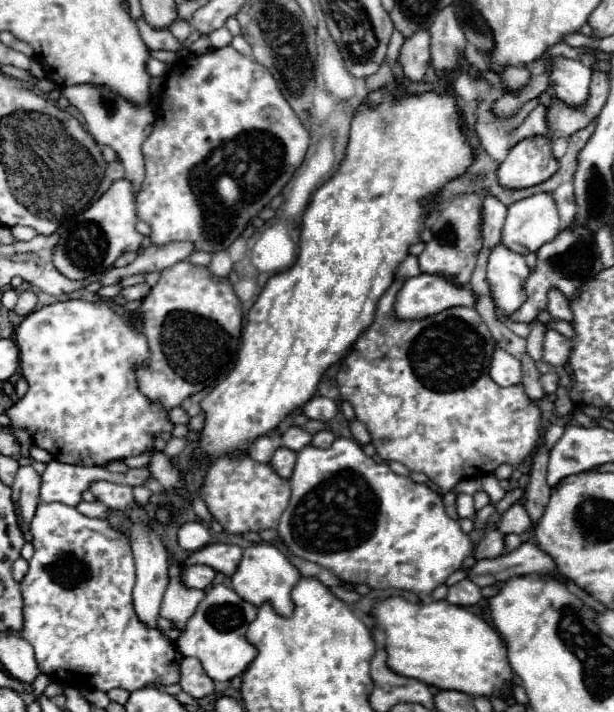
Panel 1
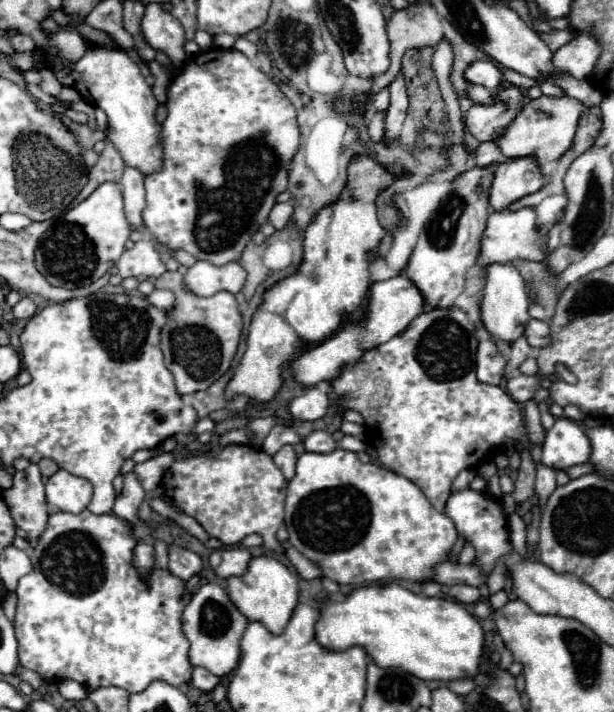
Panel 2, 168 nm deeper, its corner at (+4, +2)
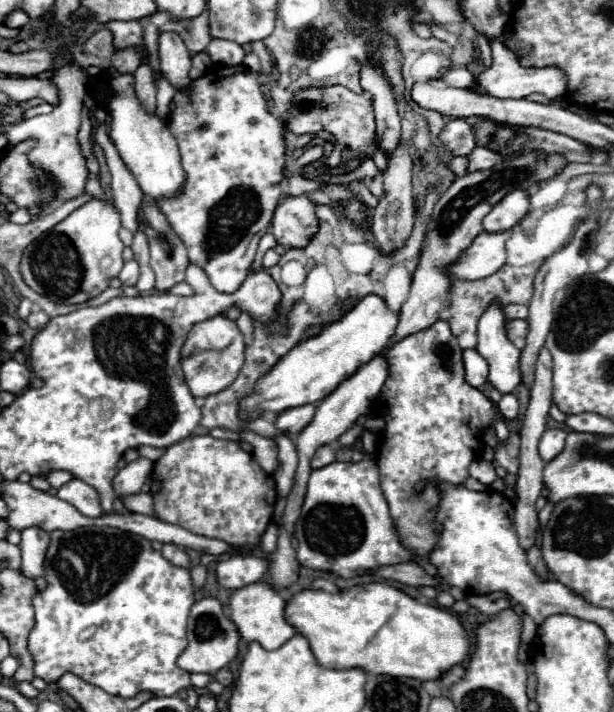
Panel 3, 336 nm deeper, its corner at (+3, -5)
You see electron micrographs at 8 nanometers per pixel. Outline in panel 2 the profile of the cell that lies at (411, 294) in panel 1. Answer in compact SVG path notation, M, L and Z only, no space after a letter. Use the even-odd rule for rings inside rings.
M397 275L389 281L373 283L371 291L369 291L369 309L365 313L365 319L361 323L347 323L331 339L325 339L317 347L299 355L291 363L293 377L305 387L313 387L313 385L317 385L319 381L325 381L325 379L335 379L345 365L359 361L359 357L367 349L377 347L377 345L389 341L393 335L401 333L417 315L421 315L425 311L425 307L427 307L425 297L421 295L417 285L407 275Z

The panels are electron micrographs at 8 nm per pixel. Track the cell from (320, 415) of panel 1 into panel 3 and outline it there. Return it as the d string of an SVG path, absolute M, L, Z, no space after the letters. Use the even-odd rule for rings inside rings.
M306 404L306 406L298 406L298 408L290 408L290 410L284 410L276 416L274 420L274 426L280 430L280 432L286 432L286 434L296 434L300 432L314 416L316 412L316 406L314 404Z

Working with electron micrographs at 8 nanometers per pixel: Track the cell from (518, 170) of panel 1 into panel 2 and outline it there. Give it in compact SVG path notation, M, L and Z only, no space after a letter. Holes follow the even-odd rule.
M535 157L507 159L495 165L495 179L489 191L489 201L495 211L507 209L513 201L535 193L543 187L545 177Z

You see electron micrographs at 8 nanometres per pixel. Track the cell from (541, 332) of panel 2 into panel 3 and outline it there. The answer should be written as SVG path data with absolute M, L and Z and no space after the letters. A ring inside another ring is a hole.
M508 320L506 322L506 334L508 334L510 342L520 350L526 344L526 332L528 332L528 322L526 320Z

